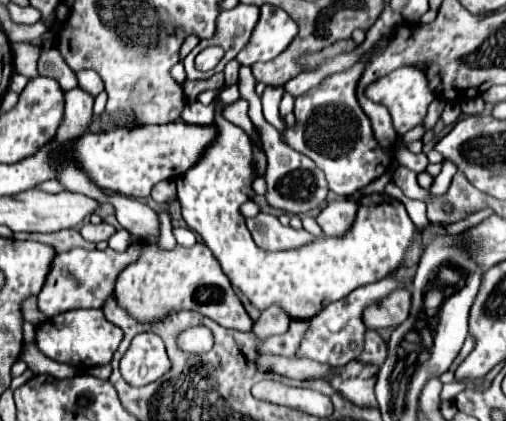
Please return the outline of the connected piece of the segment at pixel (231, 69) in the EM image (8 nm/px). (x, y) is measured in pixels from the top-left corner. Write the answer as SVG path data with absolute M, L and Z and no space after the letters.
M232 60L232 62L226 64L226 68L224 68L226 80L224 80L224 86L222 86L222 88L228 88L228 86L232 86L232 84L238 82L238 66L240 66L240 64L238 64L236 60Z

